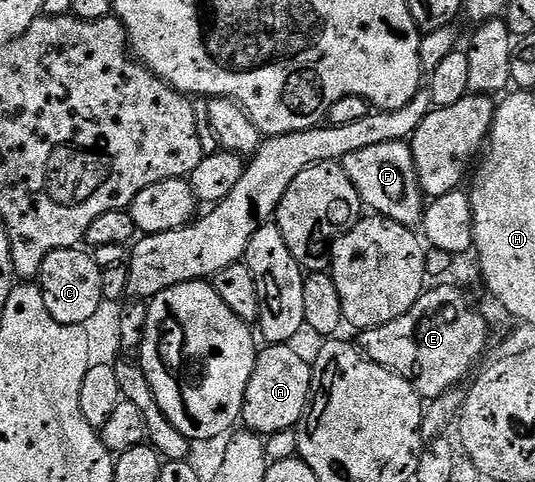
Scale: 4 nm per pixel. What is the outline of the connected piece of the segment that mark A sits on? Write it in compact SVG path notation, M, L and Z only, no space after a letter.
M285 344L282 346L269 346L265 345L263 349L259 351L256 355L256 363L254 364L254 372L250 376L250 384L246 388L246 396L244 397L244 413L242 415L242 422L251 433L258 434L261 436L267 436L273 434L274 432L282 432L283 430L291 430L293 428L299 427L300 423L303 422L305 414L308 413L308 403L312 397L312 367L310 365L309 359L304 359L298 351L295 350L295 345Z

